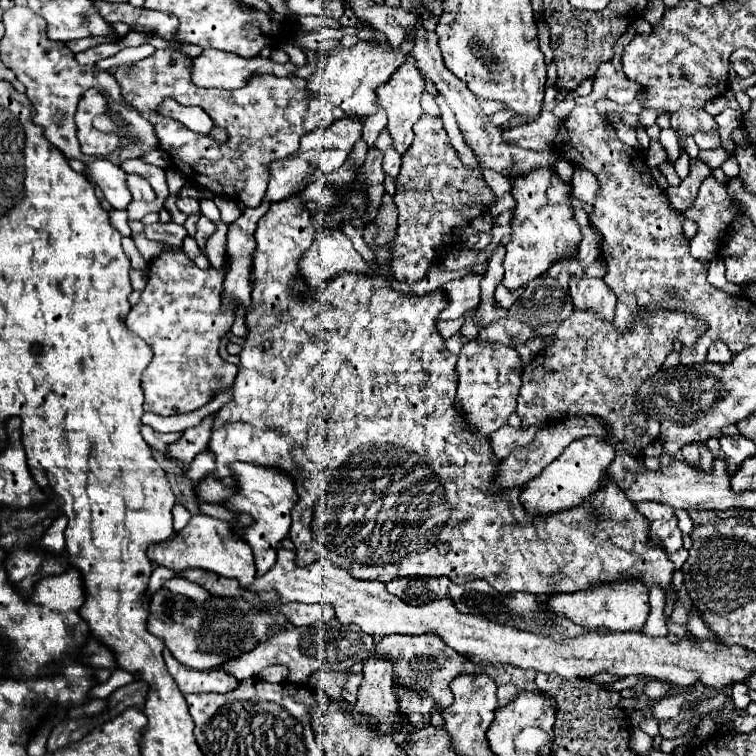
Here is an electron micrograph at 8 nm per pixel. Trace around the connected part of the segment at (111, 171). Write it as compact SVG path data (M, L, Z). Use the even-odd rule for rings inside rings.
M95 160L87 164L87 168L89 176L93 176L93 182L103 190L109 204L117 210L127 210L133 200L127 188L127 174L107 160Z

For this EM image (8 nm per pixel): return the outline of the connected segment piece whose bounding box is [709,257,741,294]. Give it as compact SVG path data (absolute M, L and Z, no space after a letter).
M718 257L709 263L709 282L717 288L723 288L729 294L741 294L741 286L735 286L735 284L727 282L725 264Z

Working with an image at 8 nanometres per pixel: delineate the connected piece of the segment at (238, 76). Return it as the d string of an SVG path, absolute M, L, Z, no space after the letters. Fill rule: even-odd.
M203 50L201 56L195 58L195 84L199 86L215 86L215 88L243 88L257 74L275 74L275 76L295 76L297 66L293 62L279 64L271 58L255 56L255 58L239 58L237 54L227 54L219 50Z

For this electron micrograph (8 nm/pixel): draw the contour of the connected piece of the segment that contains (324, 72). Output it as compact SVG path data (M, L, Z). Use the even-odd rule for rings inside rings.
M411 40L405 42L399 50L393 50L389 46L377 46L377 44L373 46L371 42L357 42L349 50L343 50L343 46L339 46L333 52L323 54L323 64L319 72L315 72L309 80L309 90L321 94L325 100L331 100L337 108L345 112L345 116L367 118L377 110L375 106L377 86L381 86L383 82L387 82L387 78L391 78L395 68L401 62L405 62L409 52L411 52Z

